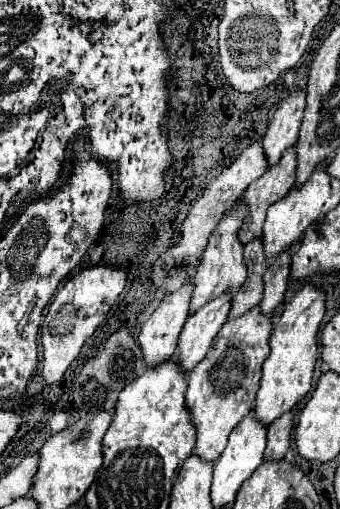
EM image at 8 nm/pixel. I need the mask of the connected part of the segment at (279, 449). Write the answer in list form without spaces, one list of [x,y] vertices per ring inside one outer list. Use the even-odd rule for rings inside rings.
[[[291,410],[291,412],[279,416],[279,420],[273,420],[269,424],[267,448],[265,448],[267,458],[277,460],[287,454],[287,448],[291,444],[291,434],[293,434],[293,420],[295,420],[295,412]]]

